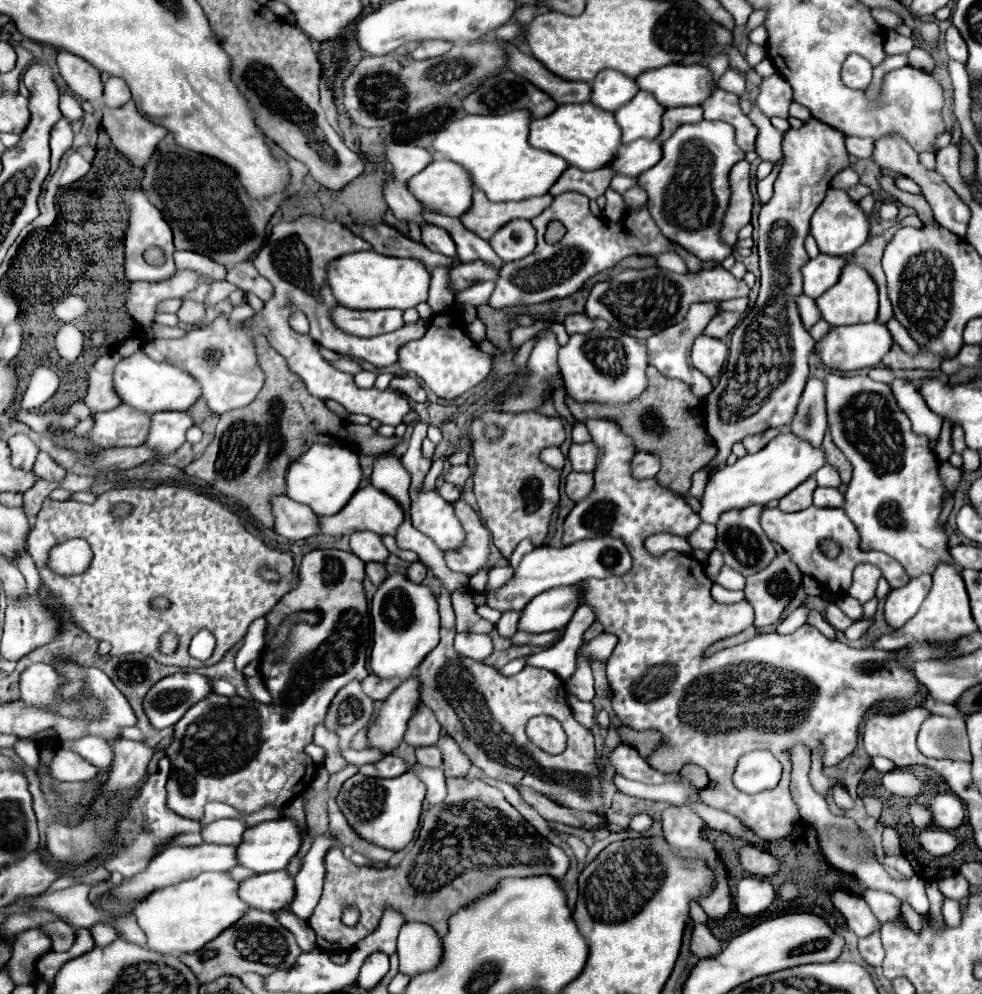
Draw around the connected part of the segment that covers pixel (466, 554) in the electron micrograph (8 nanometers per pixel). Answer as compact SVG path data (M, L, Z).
M462 498L454 504L456 516L466 530L466 544L458 552L446 552L446 564L452 572L462 572L466 576L474 576L480 570L488 570L490 556L490 532L482 524L480 514L468 506Z

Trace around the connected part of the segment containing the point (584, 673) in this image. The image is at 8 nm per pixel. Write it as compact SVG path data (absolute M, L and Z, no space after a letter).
M576 656L576 672L570 676L570 680L566 682L568 690L582 702L590 702L594 698L594 678L592 678L592 670L590 670L590 662L580 656Z

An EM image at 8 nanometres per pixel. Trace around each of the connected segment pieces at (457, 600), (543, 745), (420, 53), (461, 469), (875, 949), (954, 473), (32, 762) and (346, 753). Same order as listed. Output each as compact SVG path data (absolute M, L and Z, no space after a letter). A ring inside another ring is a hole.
M470 586L458 588L452 592L452 604L456 612L456 632L468 632L468 634L490 634L494 630L494 624L488 620L482 620L476 614L476 604Z
M550 716L530 718L526 724L526 736L532 744L538 744L538 748L548 754L560 754L566 748L564 730L561 724Z
M426 40L426 42L420 42L414 50L412 50L412 58L416 60L428 60L428 58L438 58L442 56L444 52L448 52L452 48L450 42L444 42L444 40Z
M450 466L450 468L446 470L446 474L442 474L444 482L450 482L450 484L460 486L460 488L466 486L466 482L468 482L470 476L472 476L470 466Z
M874 932L874 936L868 936L868 938L860 938L858 950L860 950L860 956L870 966L880 966L882 960L884 960L884 948L882 948L882 942L880 942L880 932Z
M942 462L942 464L940 464L940 478L942 478L946 490L954 492L956 482L960 482L960 478L962 478L962 472L958 472L958 468L954 468L954 466L948 464L948 462Z
M30 736L30 738L22 738L22 740L18 740L18 744L16 744L16 754L22 758L22 762L28 766L28 768L32 768L36 774L40 774L40 762L38 762L38 744L36 744L36 740L34 738L38 738L38 736Z
M364 748L364 750L340 750L340 754L346 758L346 762L350 764L356 764L356 766L362 766L362 764L368 764L368 762L378 762L380 758L384 758L382 752L376 752L376 750L370 750L370 748Z

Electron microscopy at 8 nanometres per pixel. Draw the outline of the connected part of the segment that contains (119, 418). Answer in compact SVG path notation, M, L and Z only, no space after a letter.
M120 404L110 412L96 414L94 428L86 436L100 448L140 446L146 442L150 418L150 412L136 412L136 408Z

